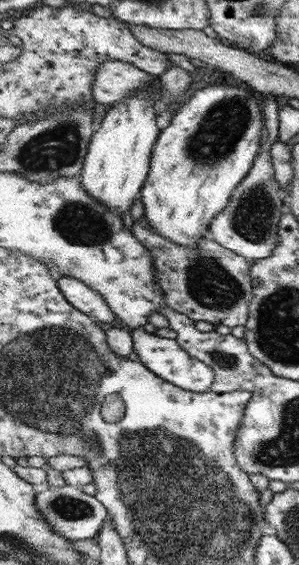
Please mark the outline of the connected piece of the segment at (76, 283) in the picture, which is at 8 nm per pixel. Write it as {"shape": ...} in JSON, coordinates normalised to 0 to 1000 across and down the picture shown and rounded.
{"shape":[[[211,490],[197,506],[224,527],[281,554],[304,558],[334,572],[381,572],[395,568],[391,554],[368,543],[361,531],[288,499],[244,492]]]}

